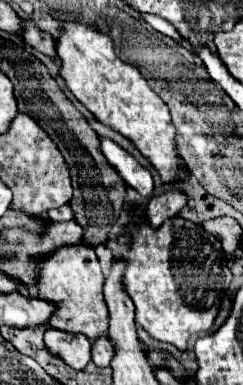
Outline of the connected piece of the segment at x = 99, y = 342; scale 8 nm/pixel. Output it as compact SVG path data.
M108 337L96 339L96 341L92 343L92 361L94 361L98 367L108 367L112 355L114 355L114 347L112 347L112 343L108 341Z

